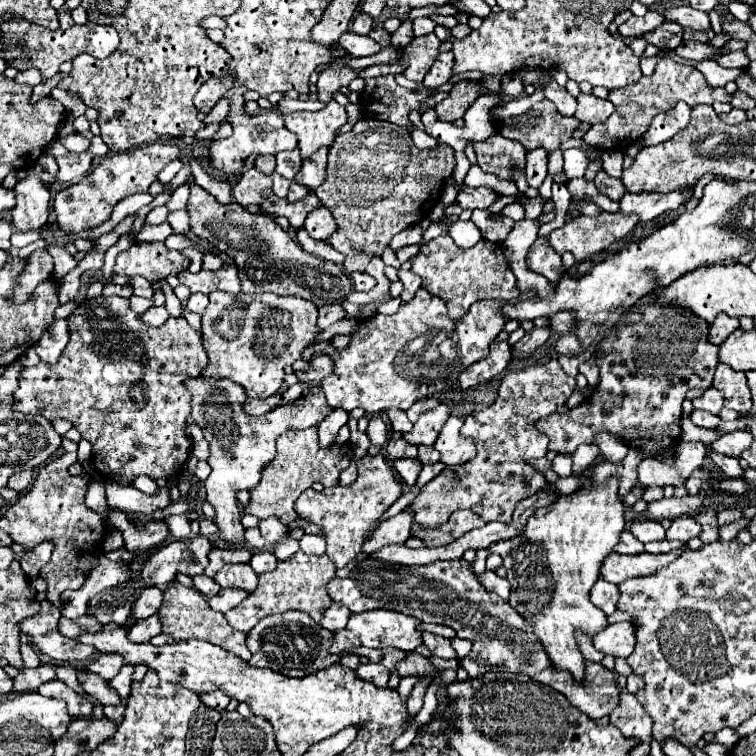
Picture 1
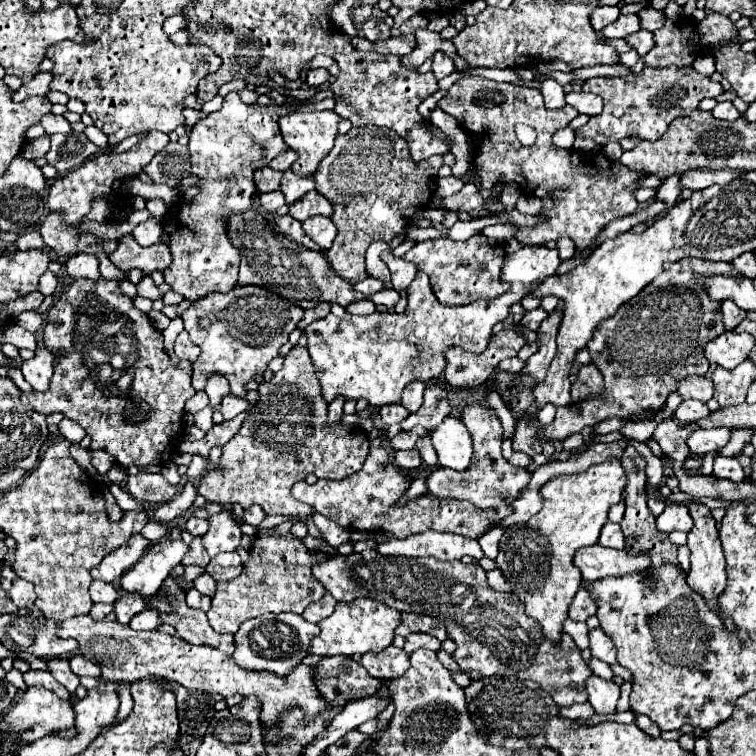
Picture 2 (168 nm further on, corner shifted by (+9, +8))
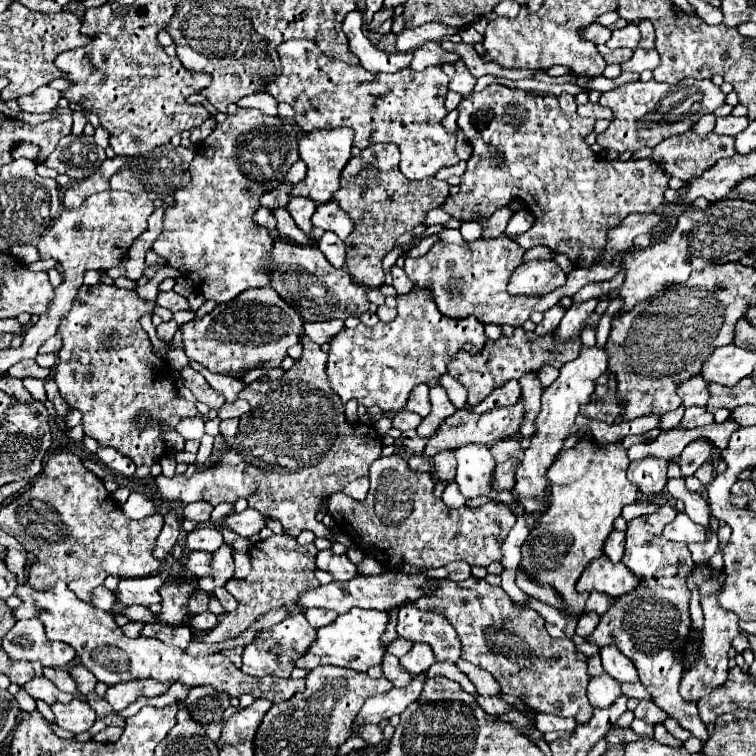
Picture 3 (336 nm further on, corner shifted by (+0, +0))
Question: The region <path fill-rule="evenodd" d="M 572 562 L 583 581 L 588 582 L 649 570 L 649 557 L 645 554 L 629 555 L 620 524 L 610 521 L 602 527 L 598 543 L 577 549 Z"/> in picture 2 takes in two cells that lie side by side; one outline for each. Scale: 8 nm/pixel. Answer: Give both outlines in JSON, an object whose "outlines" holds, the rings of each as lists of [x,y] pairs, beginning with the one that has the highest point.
{"outlines":[[[[606,522],[598,539],[598,544],[613,550],[625,549],[625,537],[619,523]]],[[[596,543],[576,550],[572,560],[583,581],[593,582],[604,577],[624,577],[635,572],[648,572],[649,557],[629,555],[628,550],[613,550]]]]}

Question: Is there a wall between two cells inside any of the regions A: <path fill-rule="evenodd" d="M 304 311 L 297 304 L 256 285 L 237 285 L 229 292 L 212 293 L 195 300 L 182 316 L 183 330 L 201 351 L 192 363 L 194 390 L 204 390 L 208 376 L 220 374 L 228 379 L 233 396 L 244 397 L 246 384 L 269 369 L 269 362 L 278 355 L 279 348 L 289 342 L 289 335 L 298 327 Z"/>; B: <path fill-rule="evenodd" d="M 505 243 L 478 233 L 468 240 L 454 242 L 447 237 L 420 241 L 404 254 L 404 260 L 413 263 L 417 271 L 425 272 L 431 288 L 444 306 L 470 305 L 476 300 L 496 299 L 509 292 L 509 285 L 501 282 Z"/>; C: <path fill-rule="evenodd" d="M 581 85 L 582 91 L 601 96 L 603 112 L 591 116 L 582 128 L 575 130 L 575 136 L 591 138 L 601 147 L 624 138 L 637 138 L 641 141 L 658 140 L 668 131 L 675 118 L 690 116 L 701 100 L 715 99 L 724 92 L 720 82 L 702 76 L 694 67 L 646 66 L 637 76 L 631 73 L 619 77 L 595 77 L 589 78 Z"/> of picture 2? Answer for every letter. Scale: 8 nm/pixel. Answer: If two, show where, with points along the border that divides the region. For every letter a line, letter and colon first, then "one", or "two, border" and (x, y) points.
A: one
B: one
C: one

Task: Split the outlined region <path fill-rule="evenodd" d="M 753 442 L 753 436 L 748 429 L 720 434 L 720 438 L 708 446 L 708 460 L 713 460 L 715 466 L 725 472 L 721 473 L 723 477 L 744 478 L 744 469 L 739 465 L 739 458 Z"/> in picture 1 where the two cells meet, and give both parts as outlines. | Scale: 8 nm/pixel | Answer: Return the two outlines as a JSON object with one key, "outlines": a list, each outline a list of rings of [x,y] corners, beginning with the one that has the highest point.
{"outlines":[[[[750,430],[731,431],[720,434],[720,438],[708,446],[710,451],[720,452],[726,456],[740,458],[741,453],[753,444],[754,439]]],[[[708,451],[708,460],[715,462],[717,468],[721,468],[723,477],[727,479],[744,478],[744,469],[739,465],[739,459],[734,456],[726,456],[720,452]]]]}

